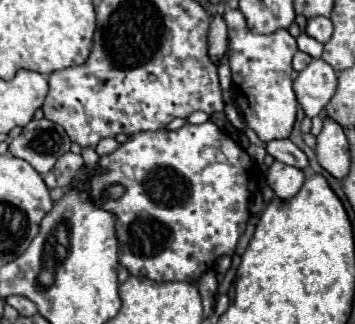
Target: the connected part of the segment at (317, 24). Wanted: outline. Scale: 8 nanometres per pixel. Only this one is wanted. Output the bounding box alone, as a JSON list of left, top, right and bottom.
[305,16,333,44]

